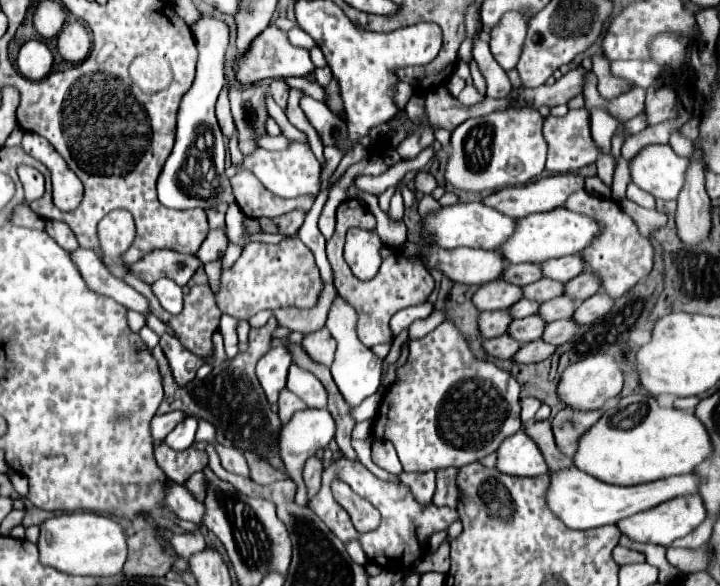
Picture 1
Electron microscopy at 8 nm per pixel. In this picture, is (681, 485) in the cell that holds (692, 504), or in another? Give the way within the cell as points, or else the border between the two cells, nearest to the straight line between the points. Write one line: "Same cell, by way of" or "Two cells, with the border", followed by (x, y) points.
Two cells, with the border (615, 524), (621, 519), (635, 516), (637, 513), (647, 509), (652, 509), (663, 503), (663, 501), (670, 501), (673, 497), (698, 494)

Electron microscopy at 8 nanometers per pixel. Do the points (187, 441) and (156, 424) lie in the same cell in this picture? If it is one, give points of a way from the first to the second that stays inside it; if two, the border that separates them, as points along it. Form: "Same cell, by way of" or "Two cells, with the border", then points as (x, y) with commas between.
Two cells, with the border (162, 442), (188, 416)

